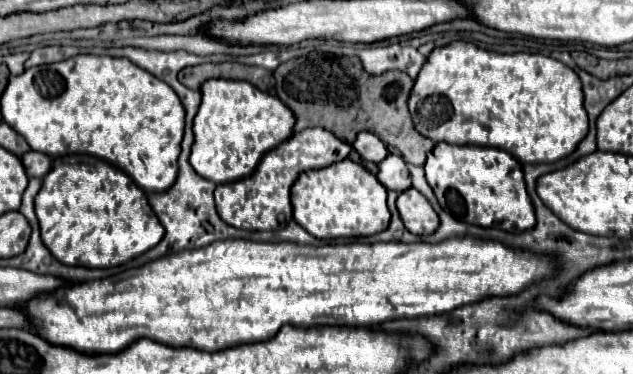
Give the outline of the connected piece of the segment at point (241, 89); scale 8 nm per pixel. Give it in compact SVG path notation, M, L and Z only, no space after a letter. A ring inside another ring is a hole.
M206 80L200 88L202 102L194 116L194 144L190 154L192 168L214 184L226 184L250 176L260 158L290 138L294 114L278 98L258 90L244 80Z

